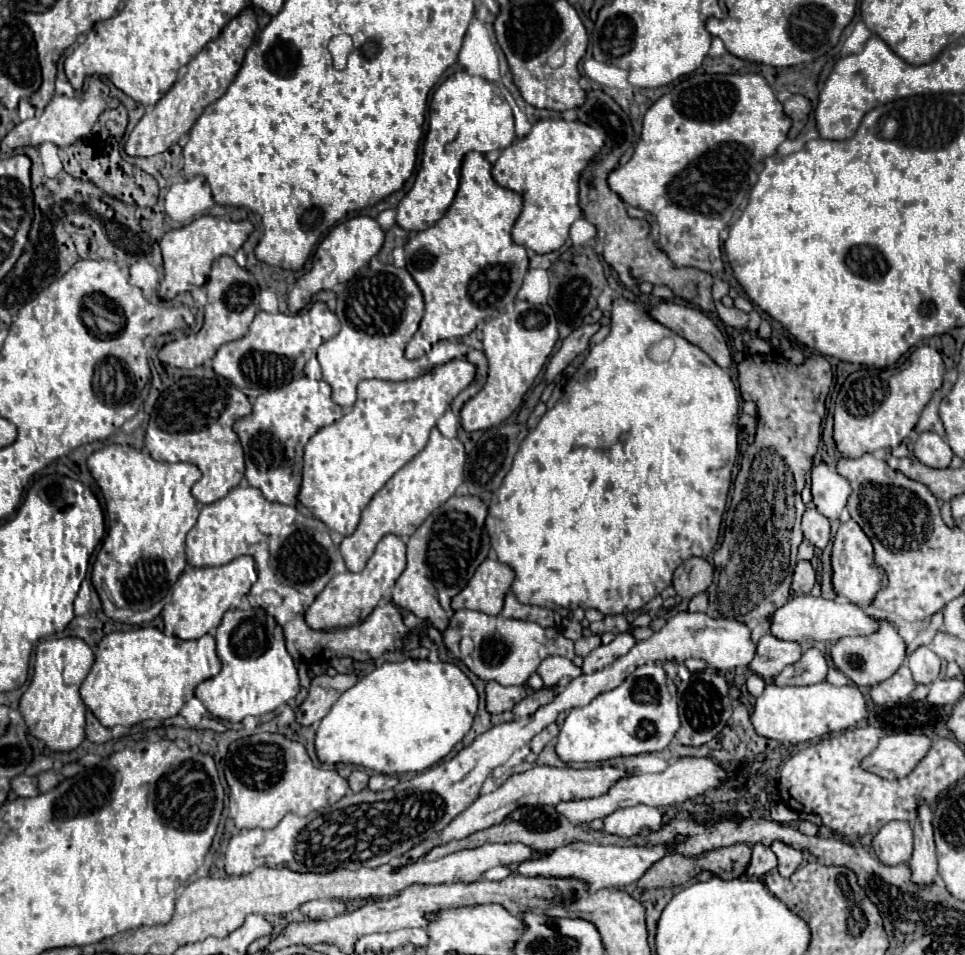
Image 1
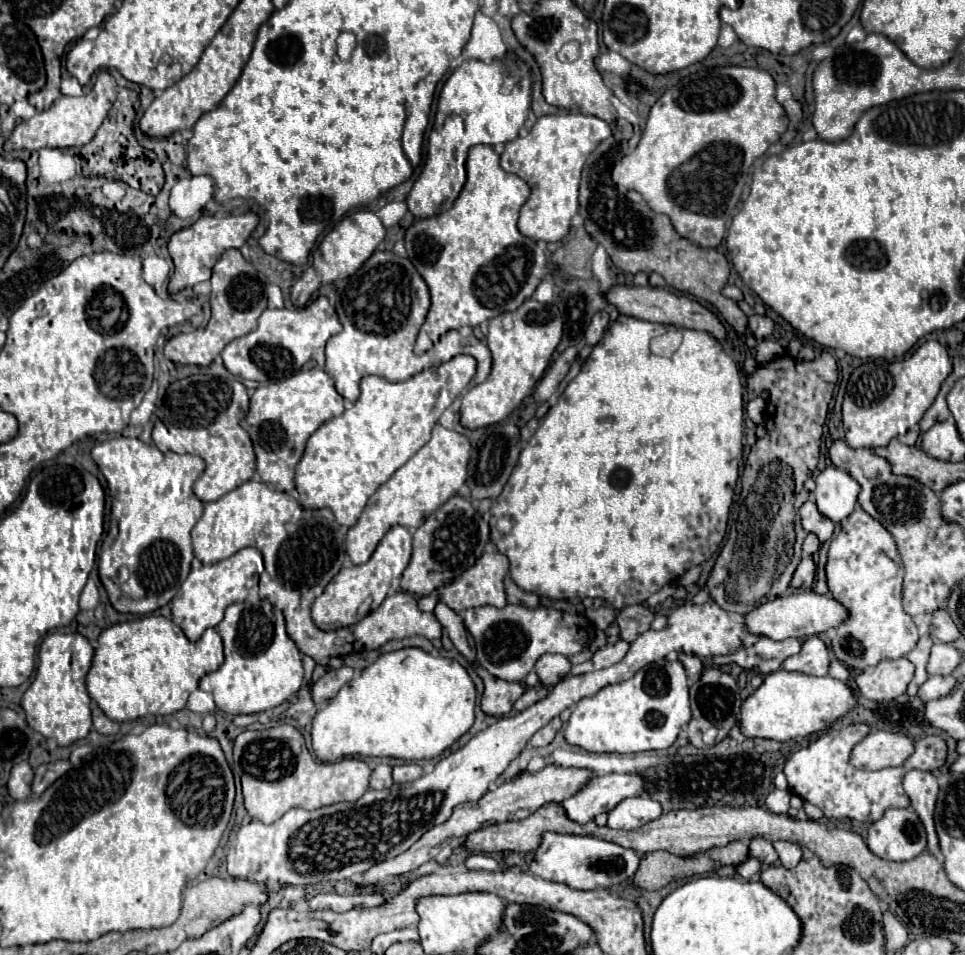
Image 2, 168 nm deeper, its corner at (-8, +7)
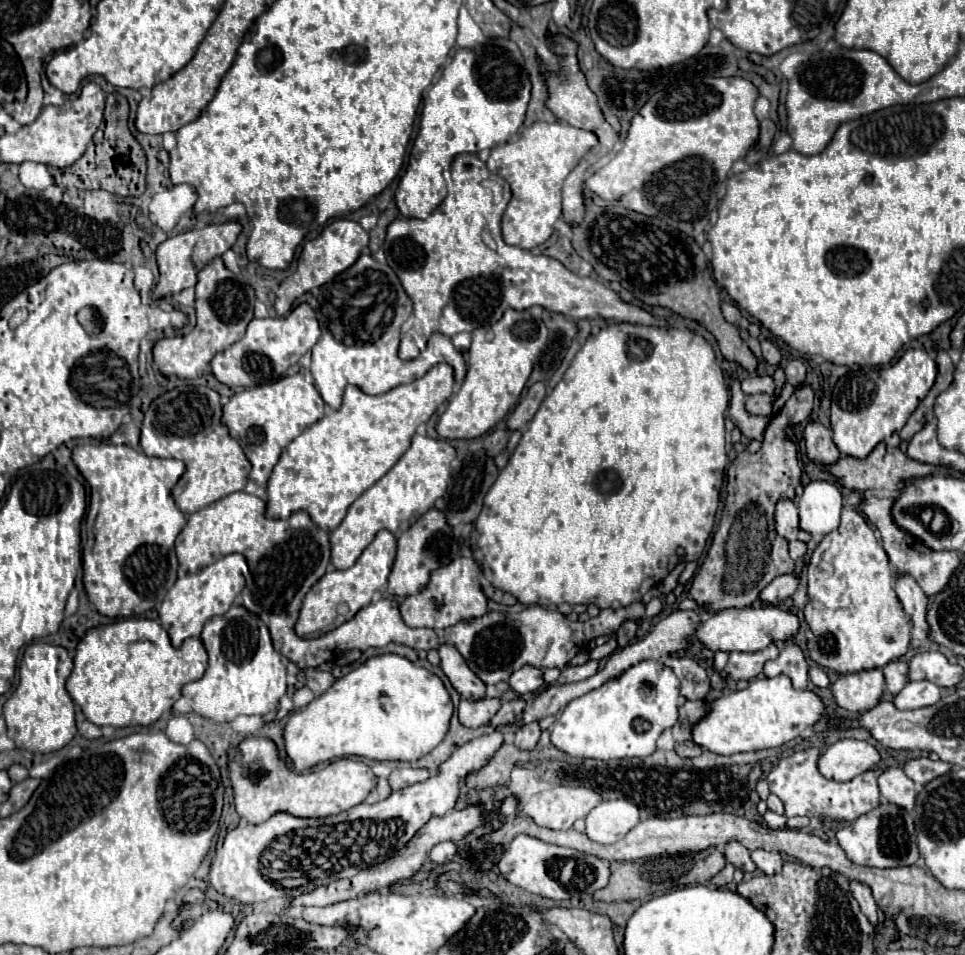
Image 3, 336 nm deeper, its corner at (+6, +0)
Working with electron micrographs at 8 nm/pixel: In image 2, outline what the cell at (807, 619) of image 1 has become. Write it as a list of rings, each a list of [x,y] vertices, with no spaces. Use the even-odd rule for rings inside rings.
[[[798,591],[788,597],[776,597],[772,601],[766,601],[764,605],[748,613],[744,617],[744,623],[746,629],[754,635],[764,635],[764,637],[772,637],[774,641],[782,641],[788,637],[804,639],[804,637],[820,635],[844,623],[846,619],[848,619],[848,609],[844,609],[844,605],[840,605],[840,601],[836,601],[834,597],[818,595],[816,591]]]

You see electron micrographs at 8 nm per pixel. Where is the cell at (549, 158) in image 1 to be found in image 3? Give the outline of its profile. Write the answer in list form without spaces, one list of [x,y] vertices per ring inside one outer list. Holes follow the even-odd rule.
[[[538,122],[524,128],[516,140],[490,150],[490,158],[486,162],[488,170],[494,170],[512,188],[512,198],[502,216],[502,236],[506,244],[530,250],[550,238],[554,222],[562,216],[562,182],[580,158],[596,144],[598,138],[588,130],[574,128],[566,122]]]

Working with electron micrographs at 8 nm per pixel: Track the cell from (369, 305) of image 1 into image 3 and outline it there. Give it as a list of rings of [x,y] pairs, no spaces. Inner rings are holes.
[[[362,254],[346,272],[320,288],[318,302],[320,308],[316,310],[316,318],[322,338],[312,348],[312,376],[316,390],[332,410],[340,408],[348,384],[358,386],[364,394],[384,394],[400,384],[414,382],[441,362],[454,368],[456,382],[462,384],[466,376],[464,358],[444,334],[432,334],[426,349],[416,360],[406,362],[398,358],[400,326],[412,314],[412,300],[388,264],[380,264],[370,254]],[[374,334],[382,336],[374,340]]]

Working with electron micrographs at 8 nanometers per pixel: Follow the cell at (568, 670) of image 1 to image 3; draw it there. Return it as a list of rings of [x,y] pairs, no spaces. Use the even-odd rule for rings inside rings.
[[[524,666],[524,668],[516,670],[516,672],[510,676],[508,684],[510,684],[510,690],[514,690],[514,692],[520,694],[520,696],[530,694],[530,692],[534,692],[534,690],[538,690],[538,688],[544,686],[542,670],[532,668],[532,666]]]

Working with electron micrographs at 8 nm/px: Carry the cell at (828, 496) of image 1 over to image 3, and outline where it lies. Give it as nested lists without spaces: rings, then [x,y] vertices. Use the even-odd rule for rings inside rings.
[[[810,482],[798,502],[800,528],[810,536],[826,536],[840,524],[842,494],[836,484]]]

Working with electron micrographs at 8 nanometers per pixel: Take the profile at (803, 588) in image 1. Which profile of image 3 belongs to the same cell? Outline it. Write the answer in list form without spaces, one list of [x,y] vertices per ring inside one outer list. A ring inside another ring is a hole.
[[[784,574],[784,576],[774,578],[774,580],[762,590],[760,600],[762,600],[764,604],[770,604],[770,606],[782,606],[784,600],[796,592],[796,588],[798,588],[798,578],[792,576],[792,574]]]

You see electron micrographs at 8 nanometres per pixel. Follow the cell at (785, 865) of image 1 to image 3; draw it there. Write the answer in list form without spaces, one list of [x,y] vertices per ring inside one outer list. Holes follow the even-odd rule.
[[[754,850],[754,852],[750,852],[750,858],[758,866],[758,870],[764,874],[778,874],[782,870],[782,858],[778,852]]]

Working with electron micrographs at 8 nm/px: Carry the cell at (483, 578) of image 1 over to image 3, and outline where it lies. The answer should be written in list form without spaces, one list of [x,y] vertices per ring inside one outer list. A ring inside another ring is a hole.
[[[454,558],[450,564],[436,568],[434,572],[430,572],[430,580],[426,588],[414,596],[406,596],[404,602],[400,604],[402,620],[412,628],[444,630],[458,622],[472,620],[486,614],[488,600],[480,590],[478,574],[480,574],[480,566],[474,562],[474,558]]]

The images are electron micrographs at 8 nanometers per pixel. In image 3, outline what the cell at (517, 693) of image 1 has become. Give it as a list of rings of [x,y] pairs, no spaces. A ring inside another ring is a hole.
[[[482,698],[482,700],[460,700],[458,706],[458,718],[460,724],[466,728],[480,728],[490,722],[490,718],[498,712],[500,708],[500,698]]]

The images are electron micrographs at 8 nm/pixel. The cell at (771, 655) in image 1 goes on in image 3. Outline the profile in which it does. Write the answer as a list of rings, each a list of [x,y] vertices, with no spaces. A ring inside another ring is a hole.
[[[770,644],[758,652],[730,652],[730,660],[726,664],[726,674],[730,674],[736,682],[750,680],[762,674],[762,666],[766,660],[778,656],[776,644]]]

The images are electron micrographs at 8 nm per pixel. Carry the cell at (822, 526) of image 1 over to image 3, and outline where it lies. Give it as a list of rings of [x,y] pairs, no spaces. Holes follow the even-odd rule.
[[[780,500],[774,510],[774,526],[778,536],[786,540],[802,540],[808,542],[810,534],[798,526],[798,508],[792,500]]]

